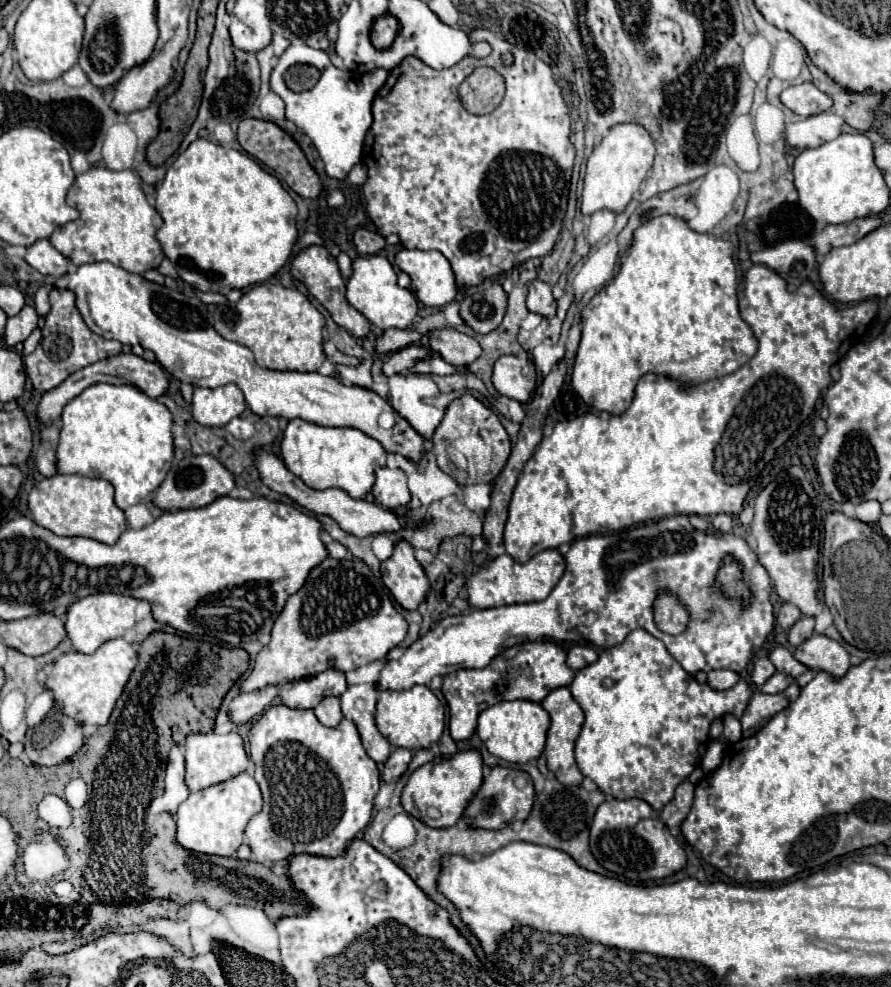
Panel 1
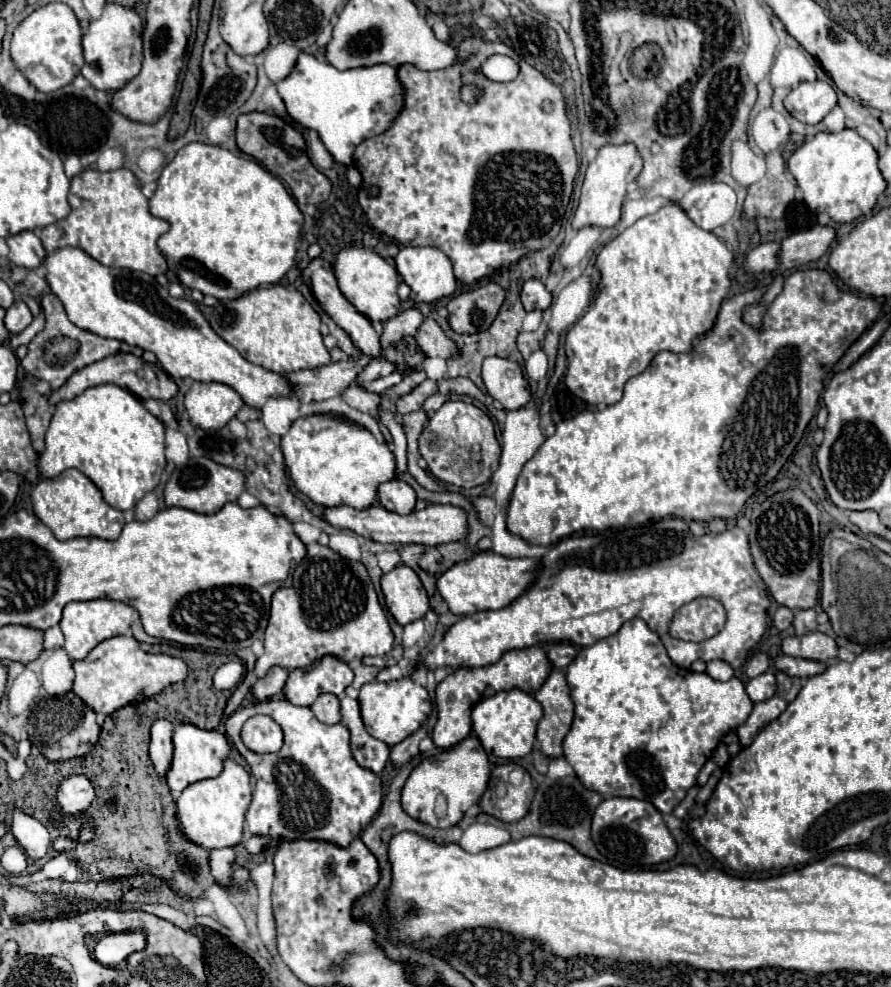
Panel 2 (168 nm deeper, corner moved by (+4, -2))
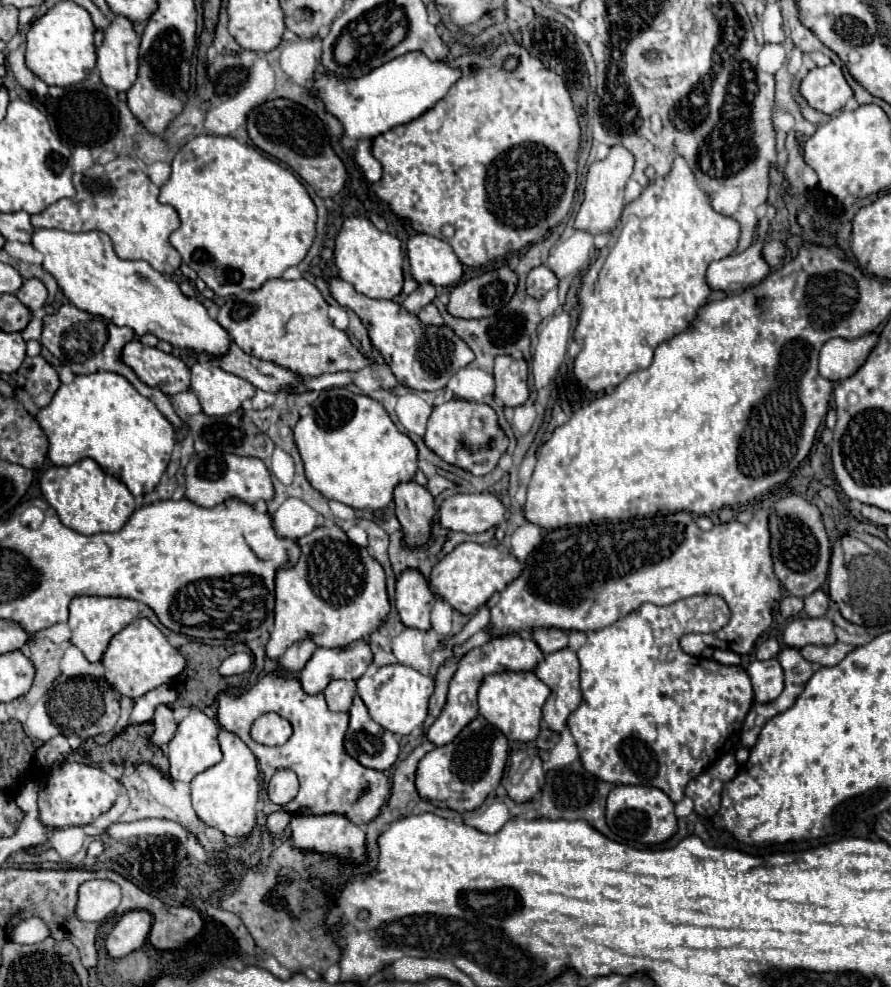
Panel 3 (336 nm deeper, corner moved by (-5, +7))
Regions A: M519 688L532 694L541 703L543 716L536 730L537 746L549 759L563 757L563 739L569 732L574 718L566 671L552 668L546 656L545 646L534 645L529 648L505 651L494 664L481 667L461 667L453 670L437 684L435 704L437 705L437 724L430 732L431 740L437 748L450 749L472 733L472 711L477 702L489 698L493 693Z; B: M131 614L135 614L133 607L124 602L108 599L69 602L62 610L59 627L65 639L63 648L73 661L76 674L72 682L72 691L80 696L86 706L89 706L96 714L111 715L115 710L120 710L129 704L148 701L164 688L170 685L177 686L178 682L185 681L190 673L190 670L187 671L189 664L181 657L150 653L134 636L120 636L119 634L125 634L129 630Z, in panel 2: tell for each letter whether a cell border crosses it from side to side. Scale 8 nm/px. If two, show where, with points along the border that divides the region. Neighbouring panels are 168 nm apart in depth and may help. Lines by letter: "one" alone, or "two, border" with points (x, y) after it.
A: two, border (552, 668), (543, 682), (532, 695)
B: two, border (119, 636), (115, 635), (103, 639), (83, 659), (73, 661)

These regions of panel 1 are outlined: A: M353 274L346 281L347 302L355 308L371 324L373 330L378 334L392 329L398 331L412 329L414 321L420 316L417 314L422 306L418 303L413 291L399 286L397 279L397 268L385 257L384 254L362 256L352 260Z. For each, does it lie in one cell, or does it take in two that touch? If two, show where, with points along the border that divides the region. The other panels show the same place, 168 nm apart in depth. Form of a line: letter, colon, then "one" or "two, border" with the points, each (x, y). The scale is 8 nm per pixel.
A: one

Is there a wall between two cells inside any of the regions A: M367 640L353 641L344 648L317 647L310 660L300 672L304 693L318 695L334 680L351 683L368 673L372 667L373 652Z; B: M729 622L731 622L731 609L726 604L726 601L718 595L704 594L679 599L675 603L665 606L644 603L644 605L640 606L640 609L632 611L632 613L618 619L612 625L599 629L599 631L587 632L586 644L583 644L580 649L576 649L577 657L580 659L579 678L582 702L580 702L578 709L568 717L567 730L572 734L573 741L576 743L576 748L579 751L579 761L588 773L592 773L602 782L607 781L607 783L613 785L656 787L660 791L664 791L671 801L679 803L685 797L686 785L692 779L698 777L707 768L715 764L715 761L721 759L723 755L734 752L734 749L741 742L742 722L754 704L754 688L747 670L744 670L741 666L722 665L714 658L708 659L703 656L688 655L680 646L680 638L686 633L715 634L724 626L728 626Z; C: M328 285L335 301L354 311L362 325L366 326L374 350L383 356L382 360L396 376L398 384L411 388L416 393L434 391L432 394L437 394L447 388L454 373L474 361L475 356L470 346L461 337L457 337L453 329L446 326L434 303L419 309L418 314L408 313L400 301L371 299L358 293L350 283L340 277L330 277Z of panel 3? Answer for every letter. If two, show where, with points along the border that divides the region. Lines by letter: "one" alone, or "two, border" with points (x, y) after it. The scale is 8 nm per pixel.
A: one
B: one
C: two, border (417, 314), (417, 317), (426, 324), (445, 324)

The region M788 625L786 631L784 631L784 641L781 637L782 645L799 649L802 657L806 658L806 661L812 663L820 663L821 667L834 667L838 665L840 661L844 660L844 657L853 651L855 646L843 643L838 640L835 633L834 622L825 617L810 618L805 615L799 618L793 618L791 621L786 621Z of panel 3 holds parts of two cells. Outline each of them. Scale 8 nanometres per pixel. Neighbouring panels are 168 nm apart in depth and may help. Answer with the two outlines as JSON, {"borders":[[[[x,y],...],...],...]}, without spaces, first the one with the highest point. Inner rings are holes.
{"borders":[[[[802,615],[802,617],[786,621],[785,624],[788,625],[788,627],[786,627],[786,631],[784,631],[784,641],[781,637],[781,643],[788,647],[800,650],[802,647],[805,647],[805,645],[830,646],[839,641],[835,633],[834,622],[825,617],[810,618]]],[[[837,641],[830,646],[805,645],[799,652],[810,664],[820,663],[821,667],[834,667],[844,660],[844,657],[854,648],[855,646]]]]}

